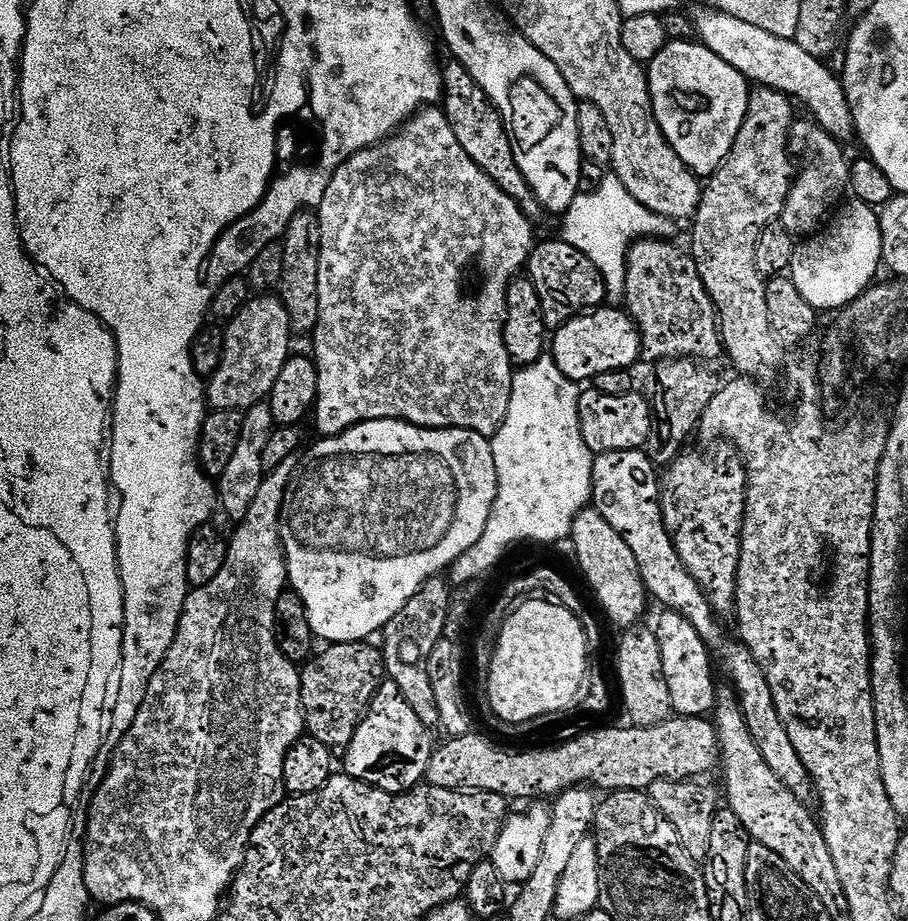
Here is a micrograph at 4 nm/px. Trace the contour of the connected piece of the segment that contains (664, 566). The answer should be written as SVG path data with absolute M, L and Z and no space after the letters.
M622 448L616 452L601 452L592 461L592 494L594 506L622 534L630 546L645 581L653 580L668 591L675 607L680 610L705 607L706 597L680 560L660 509L660 481L657 465L640 448Z

